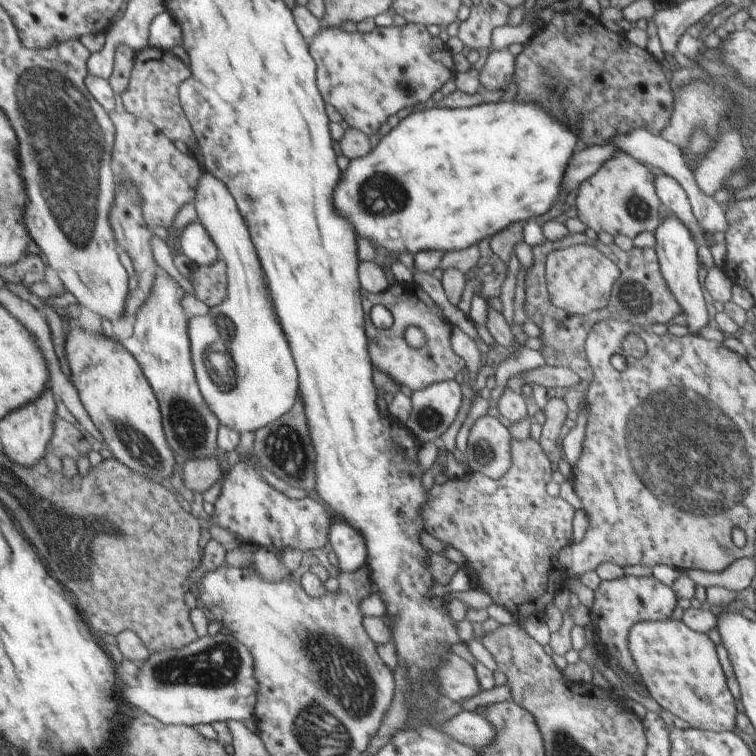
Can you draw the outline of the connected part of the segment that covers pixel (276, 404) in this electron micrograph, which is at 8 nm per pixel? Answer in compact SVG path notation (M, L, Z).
M204 169L195 207L198 220L205 225L218 246L220 258L227 263L227 300L207 314L190 317L191 350L197 382L211 412L221 425L239 435L262 429L290 412L297 392L297 372L265 300L259 262L237 203L226 183Z

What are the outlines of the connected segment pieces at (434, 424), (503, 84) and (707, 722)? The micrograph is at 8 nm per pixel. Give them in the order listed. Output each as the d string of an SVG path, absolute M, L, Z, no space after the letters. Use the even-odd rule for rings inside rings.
M449 379L412 391L406 425L419 442L436 442L453 422L461 404L459 382L459 379Z
M507 49L490 51L478 71L480 86L487 86L487 90L506 91L507 85L512 82L513 69L514 58Z
M681 620L645 621L634 624L627 642L648 696L662 710L687 722L691 729L714 733L733 730L737 712L733 695L726 685L723 666L717 662L716 648L705 633L692 631Z

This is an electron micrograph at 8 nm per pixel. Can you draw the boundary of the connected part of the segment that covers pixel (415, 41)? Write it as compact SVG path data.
M405 23L402 26L389 25L373 27L368 33L347 33L339 27L325 28L318 31L312 38L310 53L318 65L318 88L327 104L331 104L341 115L342 120L351 129L363 132L365 136L377 133L380 124L387 120L387 116L403 110L414 108L417 104L424 104L431 94L440 90L451 74L451 54L443 46L438 36L431 36L425 25Z

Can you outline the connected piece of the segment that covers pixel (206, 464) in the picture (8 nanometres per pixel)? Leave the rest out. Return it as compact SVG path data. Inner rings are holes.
M218 456L203 459L193 459L182 468L182 480L191 492L205 494L215 483L222 482L225 474Z

